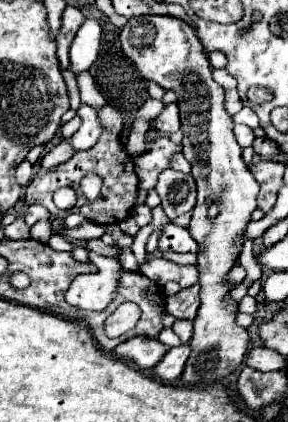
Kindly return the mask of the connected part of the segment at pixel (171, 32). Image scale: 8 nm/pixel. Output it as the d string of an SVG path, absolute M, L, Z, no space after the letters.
M136 16L124 24L120 44L124 54L136 64L146 80L152 80L178 96L184 134L182 154L192 164L192 176L198 188L198 202L188 230L200 244L198 270L202 286L202 304L194 318L190 338L192 352L186 360L180 382L184 386L212 386L230 376L248 350L248 332L234 322L234 312L238 308L236 302L228 298L232 286L226 286L224 278L240 254L242 242L238 236L256 208L258 182L242 160L242 148L232 134L232 116L224 108L224 90L214 82L208 54L192 26L174 16Z

